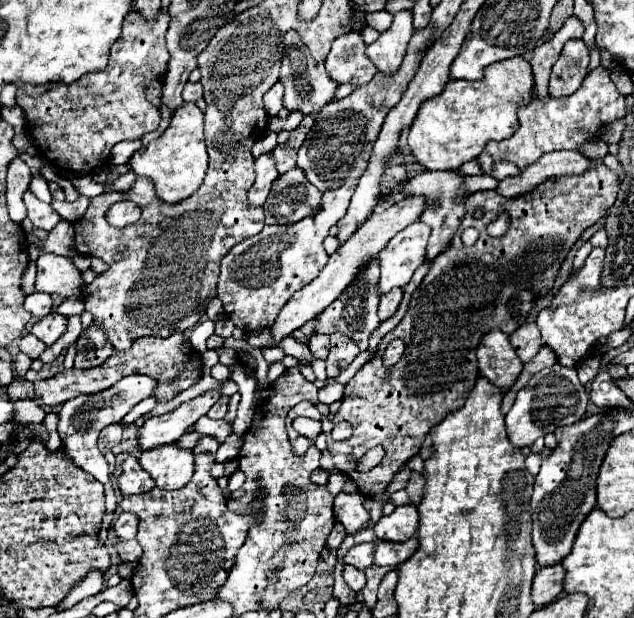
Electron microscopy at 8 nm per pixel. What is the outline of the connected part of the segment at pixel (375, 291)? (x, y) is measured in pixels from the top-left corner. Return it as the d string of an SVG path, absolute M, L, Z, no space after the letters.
M373 258L367 262L355 280L343 290L343 294L319 316L319 322L315 324L315 334L335 334L341 332L343 336L351 338L359 350L367 350L369 336L379 328L381 320L377 316L377 304L379 304L379 258Z

